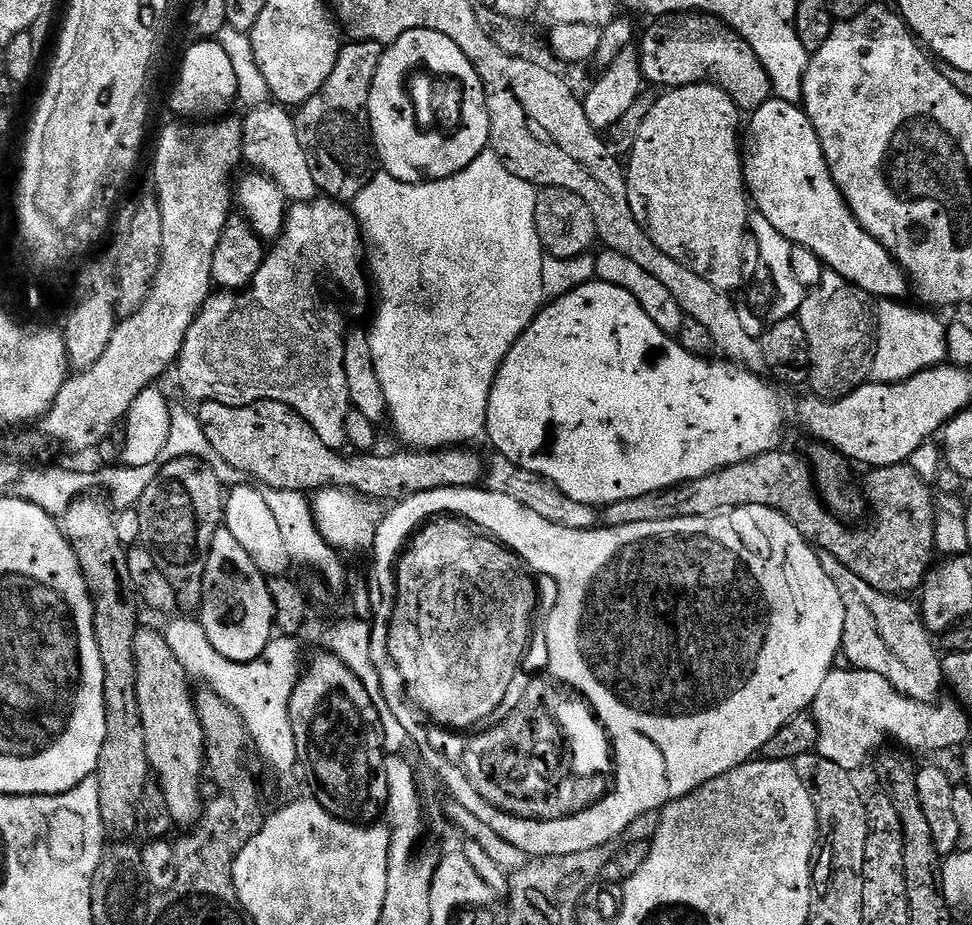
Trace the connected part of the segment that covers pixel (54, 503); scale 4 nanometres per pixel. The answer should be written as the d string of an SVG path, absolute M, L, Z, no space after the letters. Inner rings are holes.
M156 464L134 466L133 468L117 466L117 468L104 468L101 472L92 473L71 472L68 468L32 468L29 472L21 471L17 475L10 492L18 499L46 510L46 514L50 514L54 518L62 518L77 498L99 489L96 487L101 484L105 488L103 491L113 509L121 510L139 505L142 494L146 494L146 486L150 486L150 482L154 482L157 471Z

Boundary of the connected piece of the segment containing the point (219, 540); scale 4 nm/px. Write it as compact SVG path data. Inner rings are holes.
M222 526L214 534L212 543L207 545L206 555L203 557L204 585L202 594L198 597L200 613L198 619L206 630L206 638L210 638L210 646L222 654L222 658L230 658L234 662L250 662L266 650L266 646L274 639L274 602L270 598L268 580L263 572L258 571L250 554L238 546L238 538L230 534L226 526Z

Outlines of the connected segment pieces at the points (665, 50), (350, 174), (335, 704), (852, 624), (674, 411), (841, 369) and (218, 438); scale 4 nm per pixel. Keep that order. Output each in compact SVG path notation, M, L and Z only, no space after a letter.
M676 12L672 16L653 19L651 23L648 33L644 37L641 35L638 40L640 72L649 85L661 84L661 89L671 90L691 84L717 84L730 94L736 107L744 114L756 112L764 103L773 99L770 74L766 72L766 66L762 66L756 50L718 17L709 16L706 12Z
M369 40L345 43L338 54L338 62L334 62L334 70L330 70L330 78L322 82L322 90L295 109L298 142L302 142L302 150L306 150L310 174L314 174L317 189L333 200L355 200L373 175L374 145L368 121L368 99L384 49L385 45Z
M323 654L317 660L307 661L290 698L288 717L294 730L296 758L301 765L308 767L312 780L316 783L320 805L339 820L372 822L381 815L382 805L388 799L386 774L384 773L384 740L380 737L378 710L362 682L339 658Z
M820 552L819 558L822 570L830 574L830 582L838 586L838 594L842 594L842 606L846 610L843 659L848 659L845 661L853 669L882 674L882 678L890 681L910 700L935 701L941 695L940 687L946 684L944 665L941 653L936 653L932 645L933 633L924 625L919 607L908 601L911 599L874 590L870 582L862 582L858 574L846 570L846 566L842 566L842 562L829 552Z
M595 279L578 286L565 296L557 296L551 302L545 303L540 313L532 319L532 325L514 342L510 354L506 354L506 358L500 363L500 369L492 383L486 440L496 447L493 449L499 455L510 458L510 462L550 481L555 488L562 490L562 494L566 494L566 498L574 498L574 502L586 502L586 506L603 510L609 504L638 498L641 494L657 492L694 478L702 478L726 466L746 462L750 457L763 452L777 451L781 447L780 439L784 436L788 408L780 397L781 389L776 388L771 388L753 369L733 364L727 358L695 356L680 345L675 335L660 329L658 322L654 322L654 318L650 318L650 314L642 310L634 294Z
M825 270L819 282L803 293L798 305L798 318L802 322L802 330L806 330L806 342L810 346L808 384L815 395L825 400L838 400L858 390L863 384L869 383L872 367L878 358L876 343L878 308L872 304L875 304L873 297L867 292L831 270Z
M210 400L199 405L198 415L202 430L216 452L217 459L229 464L238 474L246 472L253 476L250 478L253 481L258 480L256 482L265 489L310 494L321 488L345 488L371 497L377 502L402 502L411 496L422 496L439 488L470 488L479 485L486 476L485 461L479 460L468 446L451 446L439 450L404 450L406 452L388 452L385 456L379 456L379 451L373 450L343 456L343 451L328 448L326 442L318 438L314 426L310 426L306 418L277 400L259 400L253 404L223 404Z

